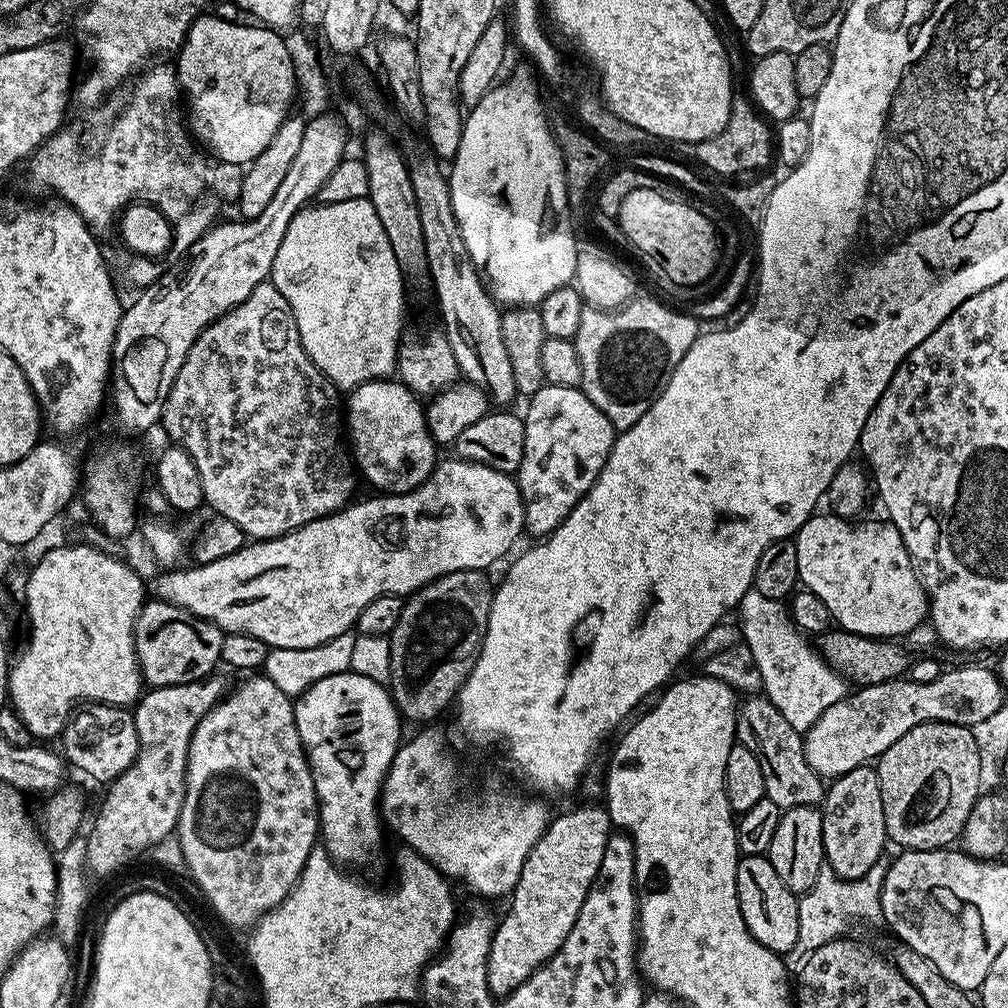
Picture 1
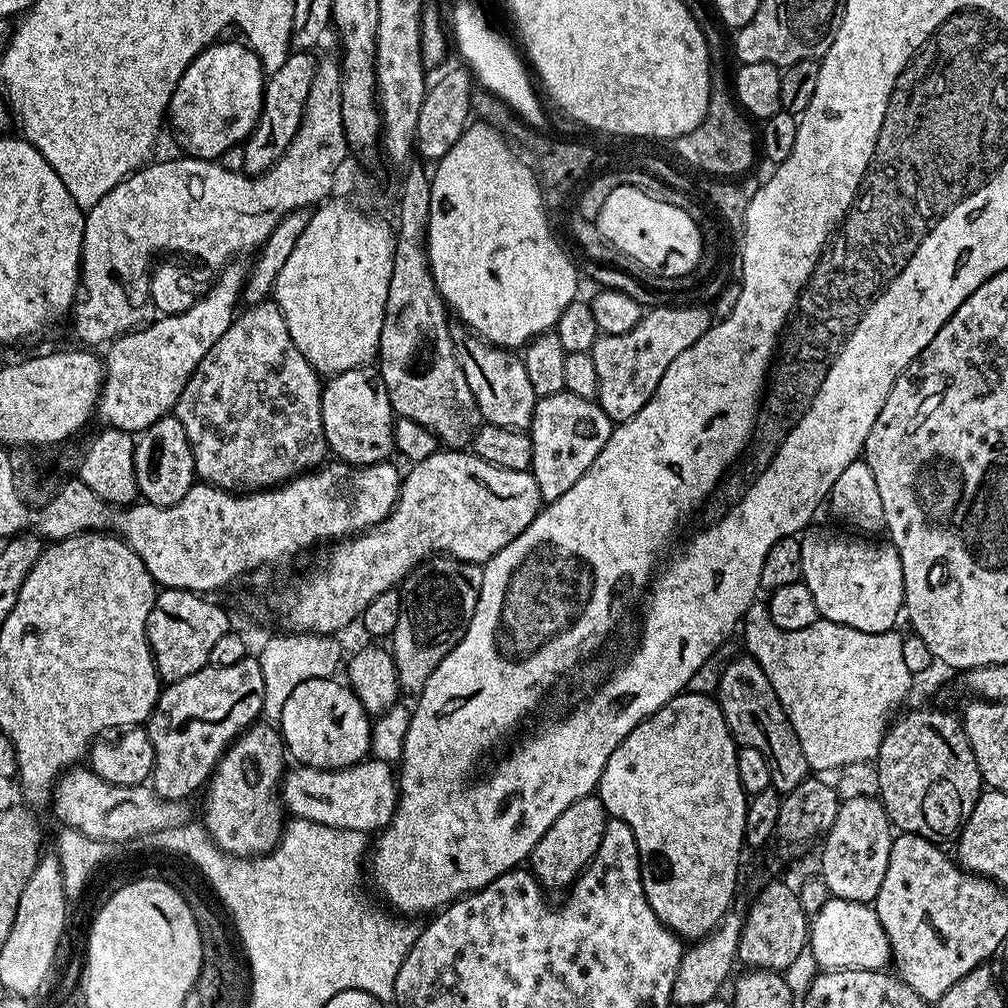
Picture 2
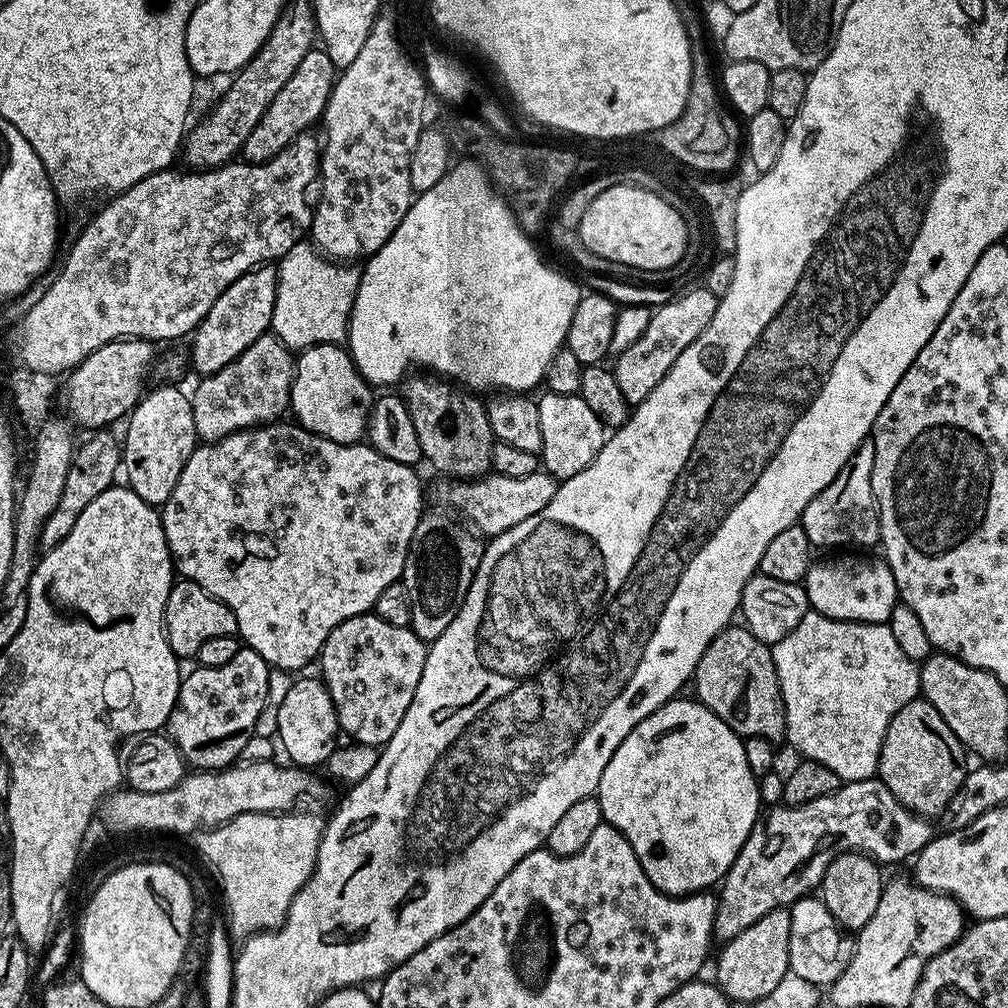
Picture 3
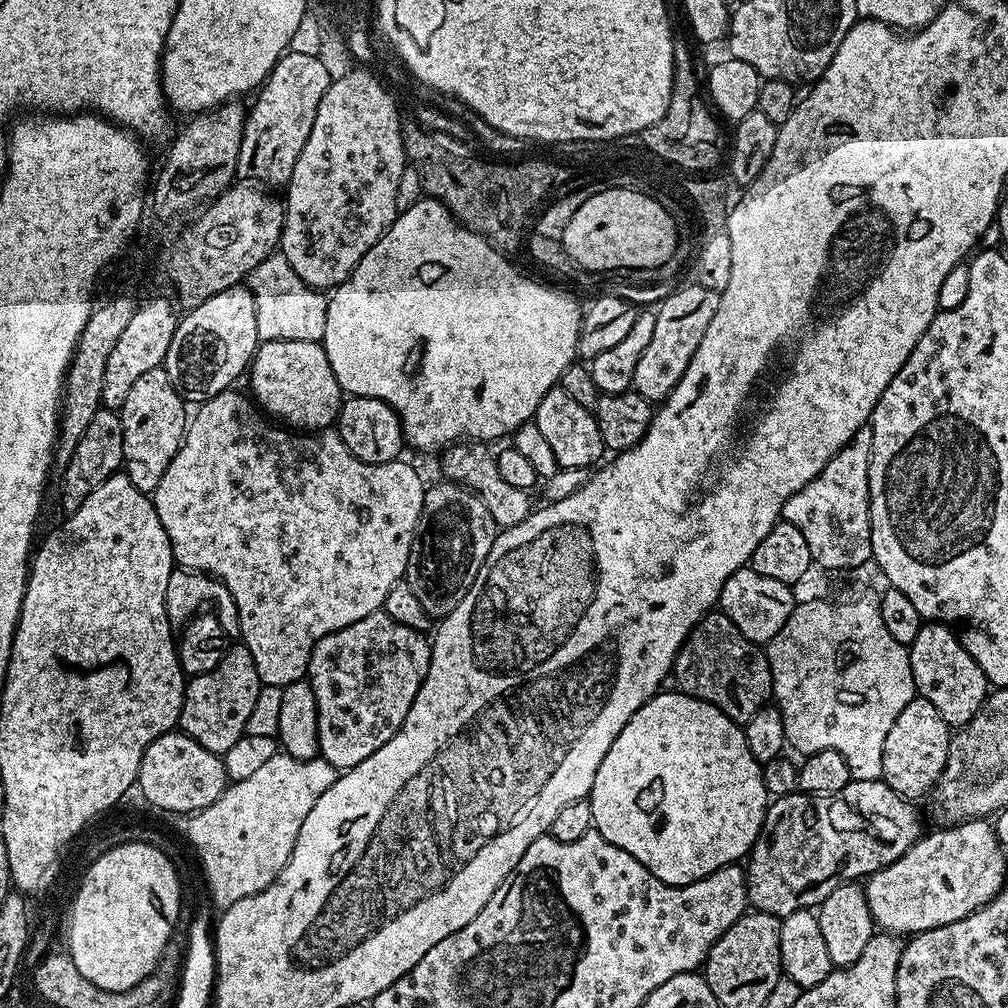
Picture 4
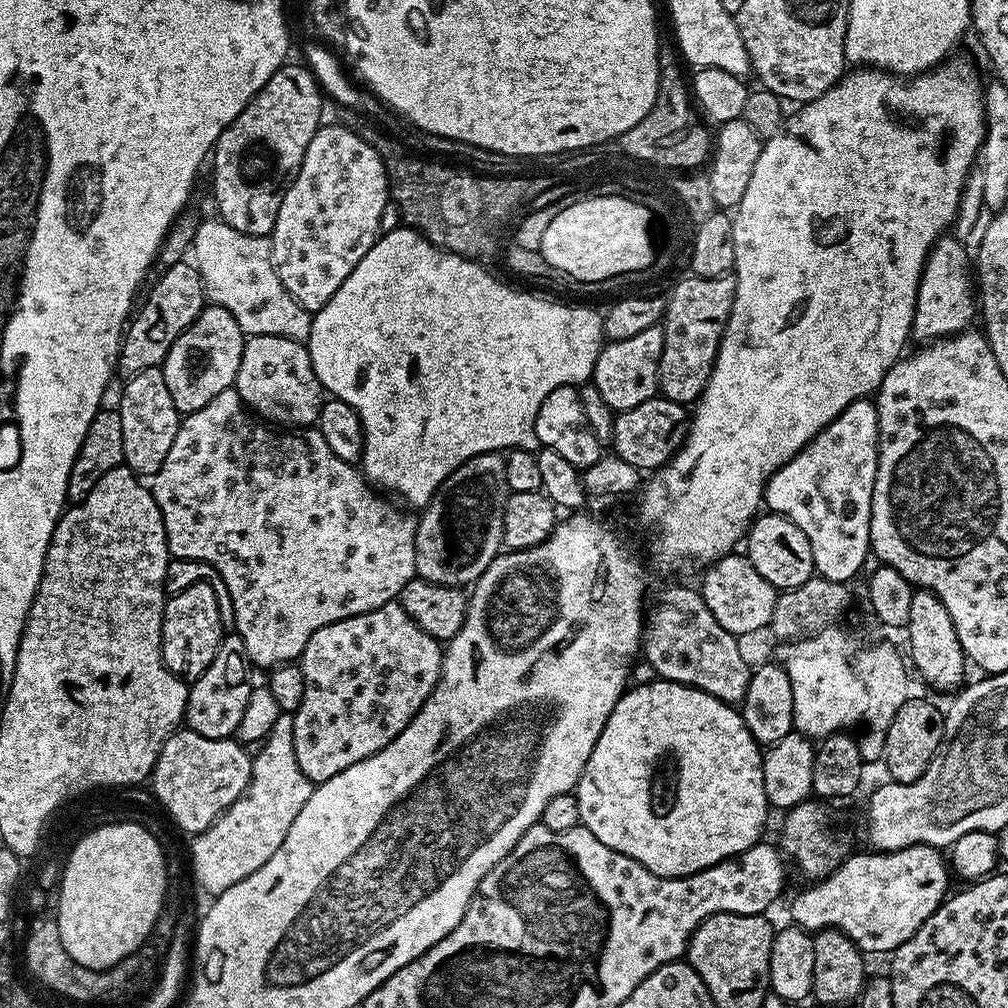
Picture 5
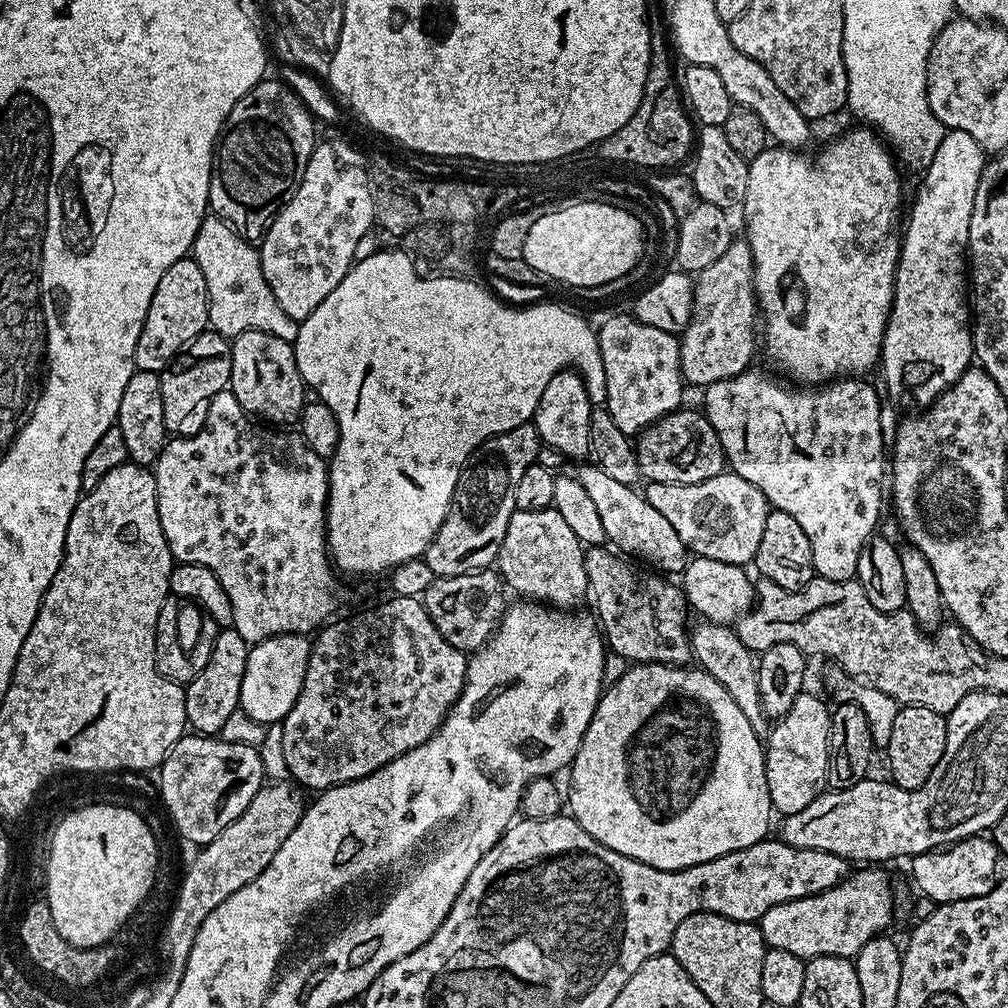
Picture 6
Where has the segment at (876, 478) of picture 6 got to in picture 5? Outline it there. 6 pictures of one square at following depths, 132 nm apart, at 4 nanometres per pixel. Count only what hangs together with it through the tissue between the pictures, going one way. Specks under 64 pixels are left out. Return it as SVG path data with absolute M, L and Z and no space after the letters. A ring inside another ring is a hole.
M871 399L856 400L830 426L826 426L790 462L786 462L768 479L764 488L764 504L767 511L790 518L806 538L810 538L810 554L814 554L815 575L830 582L852 582L860 572L864 559L869 559L870 510L874 494L874 478L878 462L878 410Z

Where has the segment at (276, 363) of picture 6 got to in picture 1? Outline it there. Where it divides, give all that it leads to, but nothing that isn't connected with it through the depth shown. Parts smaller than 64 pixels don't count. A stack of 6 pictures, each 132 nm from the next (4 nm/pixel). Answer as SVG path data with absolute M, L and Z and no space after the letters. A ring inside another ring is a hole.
M385 378L367 380L365 384L359 384L351 389L349 396L352 397L346 400L346 432L350 437L350 452L359 475L363 479L365 476L376 487L373 489L393 496L413 492L422 482L426 482L426 478L438 463L438 455L436 456L438 445L428 433L428 423L424 417L425 405L421 403L416 393L401 384L399 379Z

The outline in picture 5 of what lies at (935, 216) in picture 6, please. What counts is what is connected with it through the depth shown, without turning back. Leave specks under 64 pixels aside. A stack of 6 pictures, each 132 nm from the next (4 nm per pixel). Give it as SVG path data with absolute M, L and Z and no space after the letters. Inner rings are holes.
M951 236L940 237L929 252L916 295L912 336L920 342L943 339L965 331L976 314L976 288L970 254Z

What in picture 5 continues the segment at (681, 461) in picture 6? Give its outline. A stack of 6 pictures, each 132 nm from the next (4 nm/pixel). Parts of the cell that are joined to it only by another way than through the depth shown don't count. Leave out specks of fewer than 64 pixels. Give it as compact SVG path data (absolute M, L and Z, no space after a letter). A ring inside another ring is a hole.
M659 394L651 396L639 406L616 413L614 434L610 441L611 451L618 458L622 458L622 462L630 462L630 466L635 468L641 470L660 468L668 463L672 455L683 445L689 419L690 412L685 405L670 402Z

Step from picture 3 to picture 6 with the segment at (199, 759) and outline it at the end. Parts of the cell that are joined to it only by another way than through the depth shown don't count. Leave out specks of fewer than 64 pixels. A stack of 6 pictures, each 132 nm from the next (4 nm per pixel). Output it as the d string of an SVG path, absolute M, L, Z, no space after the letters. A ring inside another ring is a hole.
M220 628L217 631L210 662L206 662L206 666L202 666L202 674L184 688L187 727L193 733L219 737L222 726L226 726L226 718L238 711L249 647L236 628Z

